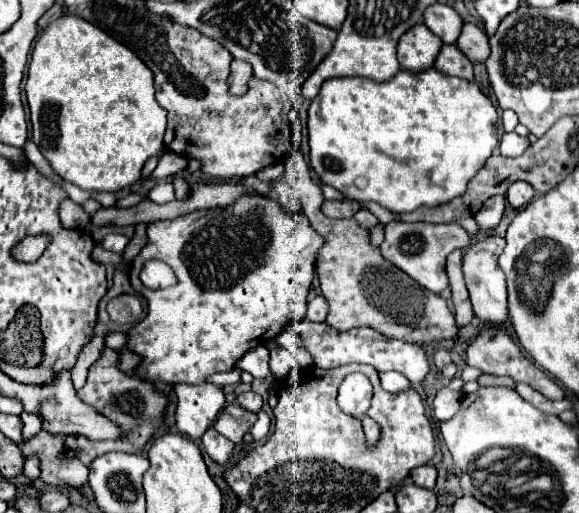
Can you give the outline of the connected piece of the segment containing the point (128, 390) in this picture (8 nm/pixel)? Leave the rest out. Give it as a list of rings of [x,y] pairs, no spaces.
[[[104,348],[100,358],[90,366],[86,386],[78,390],[78,396],[80,396],[82,402],[94,406],[100,414],[104,414],[106,418],[116,422],[126,432],[126,438],[118,440],[118,442],[94,442],[94,440],[84,440],[84,436],[76,436],[78,446],[80,446],[78,458],[86,466],[96,456],[100,456],[108,450],[138,450],[138,452],[142,452],[146,448],[146,444],[162,428],[166,408],[168,408],[166,392],[156,390],[156,386],[146,382],[146,380],[138,380],[138,378],[124,374],[116,364],[116,350],[112,350],[112,348]]]

